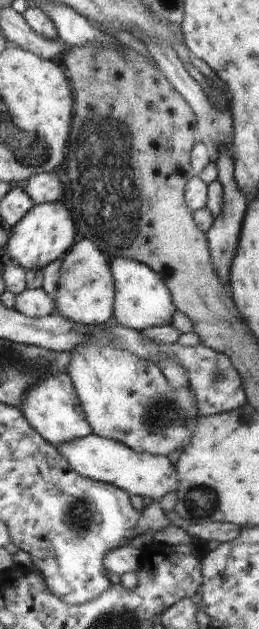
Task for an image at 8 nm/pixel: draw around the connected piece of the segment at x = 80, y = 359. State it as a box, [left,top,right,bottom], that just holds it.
[68,346,200,457]

